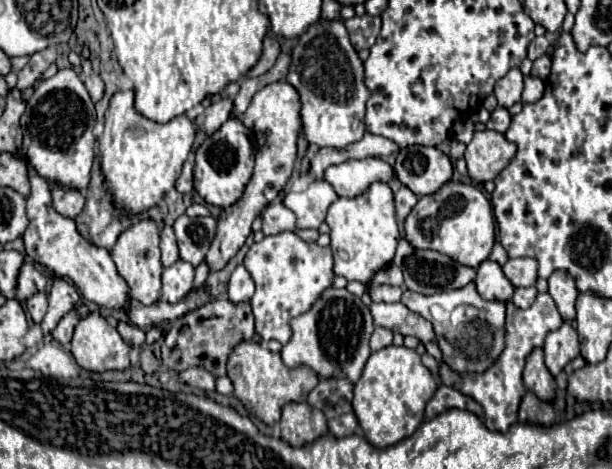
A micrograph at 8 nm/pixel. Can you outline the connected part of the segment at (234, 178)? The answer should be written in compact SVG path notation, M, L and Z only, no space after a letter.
M230 118L228 122L224 122L220 130L210 134L196 150L194 188L208 204L230 208L242 196L252 176L252 170L254 170L254 154L248 130L238 118Z

